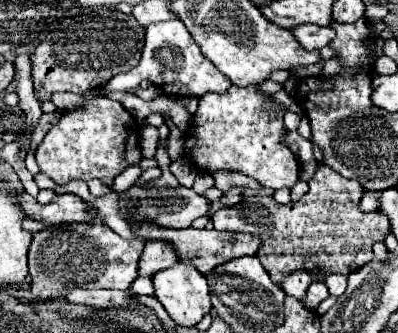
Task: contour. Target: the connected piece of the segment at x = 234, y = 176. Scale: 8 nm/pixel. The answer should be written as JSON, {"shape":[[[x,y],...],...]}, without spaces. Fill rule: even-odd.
{"shape":[[[216,172],[214,180],[216,180],[216,188],[222,192],[228,192],[234,186],[244,186],[244,188],[252,188],[252,190],[264,188],[260,182],[256,182],[254,178],[248,178],[240,172]]]}

